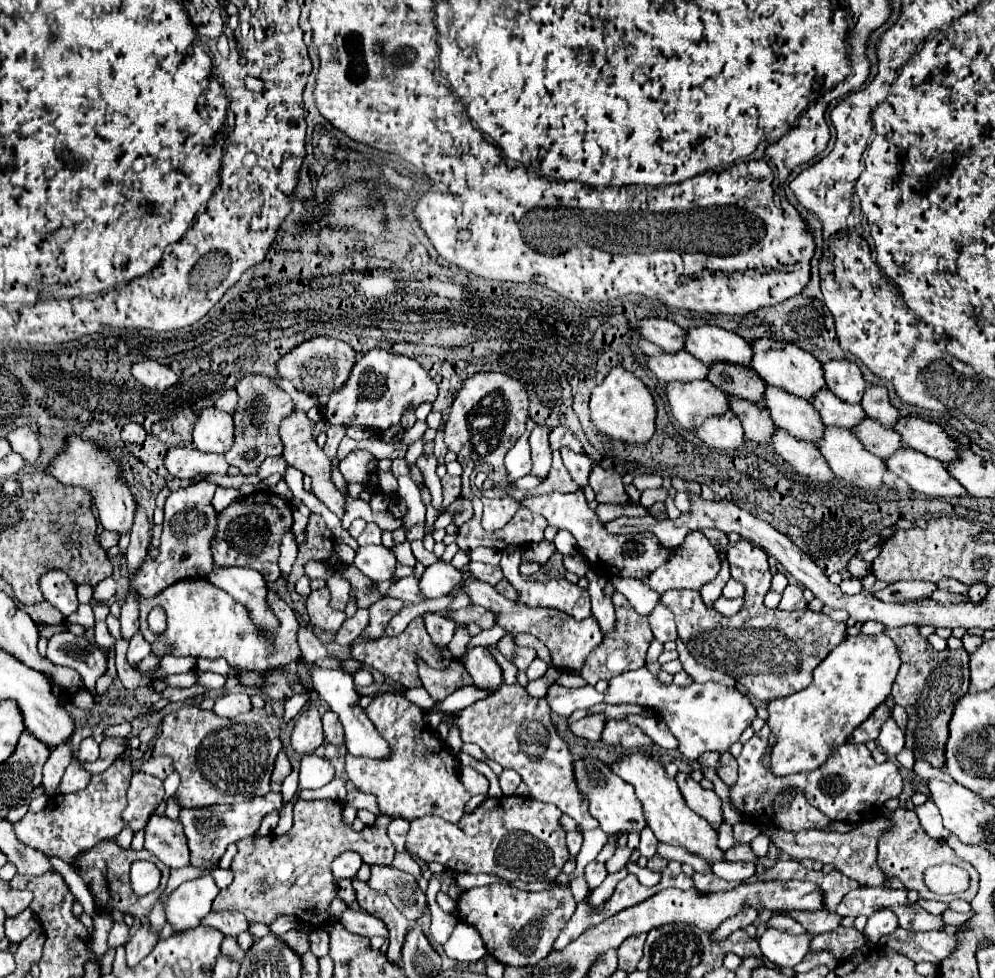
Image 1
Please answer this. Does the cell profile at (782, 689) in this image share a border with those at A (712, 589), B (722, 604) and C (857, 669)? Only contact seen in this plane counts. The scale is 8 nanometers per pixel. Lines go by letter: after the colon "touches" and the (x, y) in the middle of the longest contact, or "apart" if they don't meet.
A: touches (703, 601)
B: touches (731, 614)
C: touches (812, 674)

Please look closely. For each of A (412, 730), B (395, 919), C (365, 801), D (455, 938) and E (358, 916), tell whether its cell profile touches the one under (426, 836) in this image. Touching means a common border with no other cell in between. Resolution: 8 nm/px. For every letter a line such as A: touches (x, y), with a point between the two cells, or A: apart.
A: touches (439, 817)
B: apart
C: apart
D: apart
E: apart

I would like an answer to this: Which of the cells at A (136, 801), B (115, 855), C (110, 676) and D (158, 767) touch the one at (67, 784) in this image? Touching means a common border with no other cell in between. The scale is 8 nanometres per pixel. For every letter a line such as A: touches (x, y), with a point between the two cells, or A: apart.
A: apart
B: apart
C: apart
D: apart

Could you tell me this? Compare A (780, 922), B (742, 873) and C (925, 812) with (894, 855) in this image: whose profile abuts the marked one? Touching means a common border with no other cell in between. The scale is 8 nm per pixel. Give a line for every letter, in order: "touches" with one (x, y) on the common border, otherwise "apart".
A: apart
B: apart
C: touches (925, 831)

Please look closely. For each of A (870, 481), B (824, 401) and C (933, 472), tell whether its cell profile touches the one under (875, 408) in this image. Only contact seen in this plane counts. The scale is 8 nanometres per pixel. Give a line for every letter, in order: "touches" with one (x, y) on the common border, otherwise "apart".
A: apart
B: touches (862, 408)
C: apart

